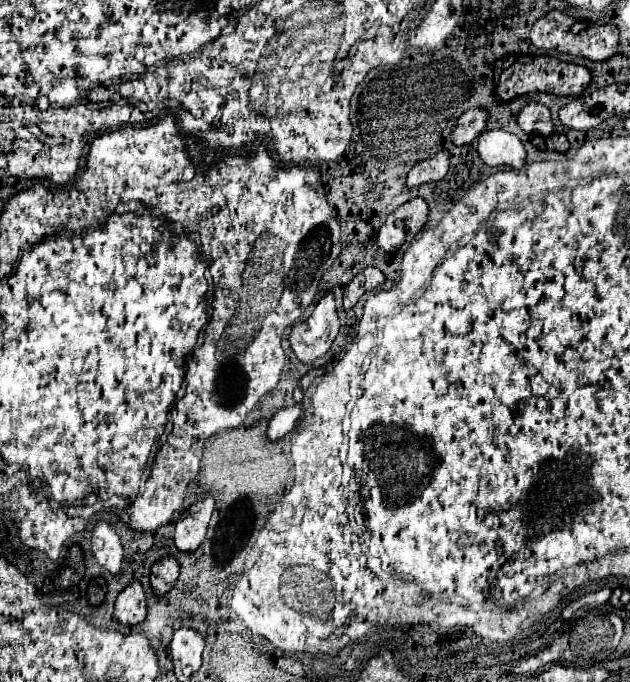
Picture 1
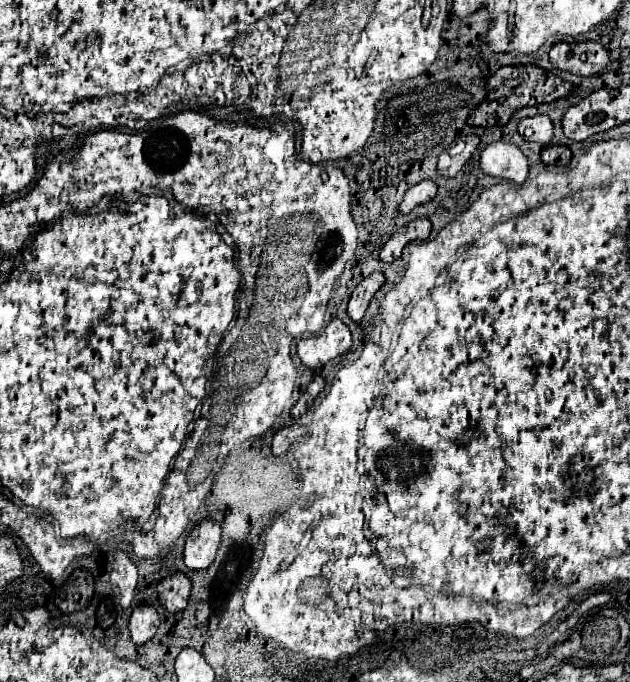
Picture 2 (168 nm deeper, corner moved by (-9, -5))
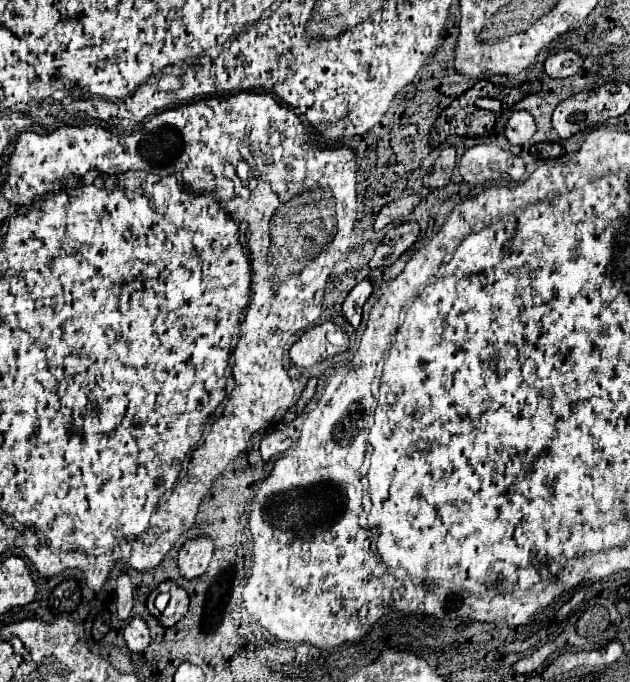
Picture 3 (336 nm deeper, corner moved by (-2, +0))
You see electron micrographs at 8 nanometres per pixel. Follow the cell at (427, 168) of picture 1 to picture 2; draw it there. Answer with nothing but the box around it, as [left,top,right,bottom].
[397,180,437,214]

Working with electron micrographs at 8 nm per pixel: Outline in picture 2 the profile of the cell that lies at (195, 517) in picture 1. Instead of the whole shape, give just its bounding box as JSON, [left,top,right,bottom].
[183,520,221,570]

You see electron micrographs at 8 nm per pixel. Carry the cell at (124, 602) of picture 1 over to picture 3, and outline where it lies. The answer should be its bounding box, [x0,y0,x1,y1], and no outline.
[124,617,150,651]

